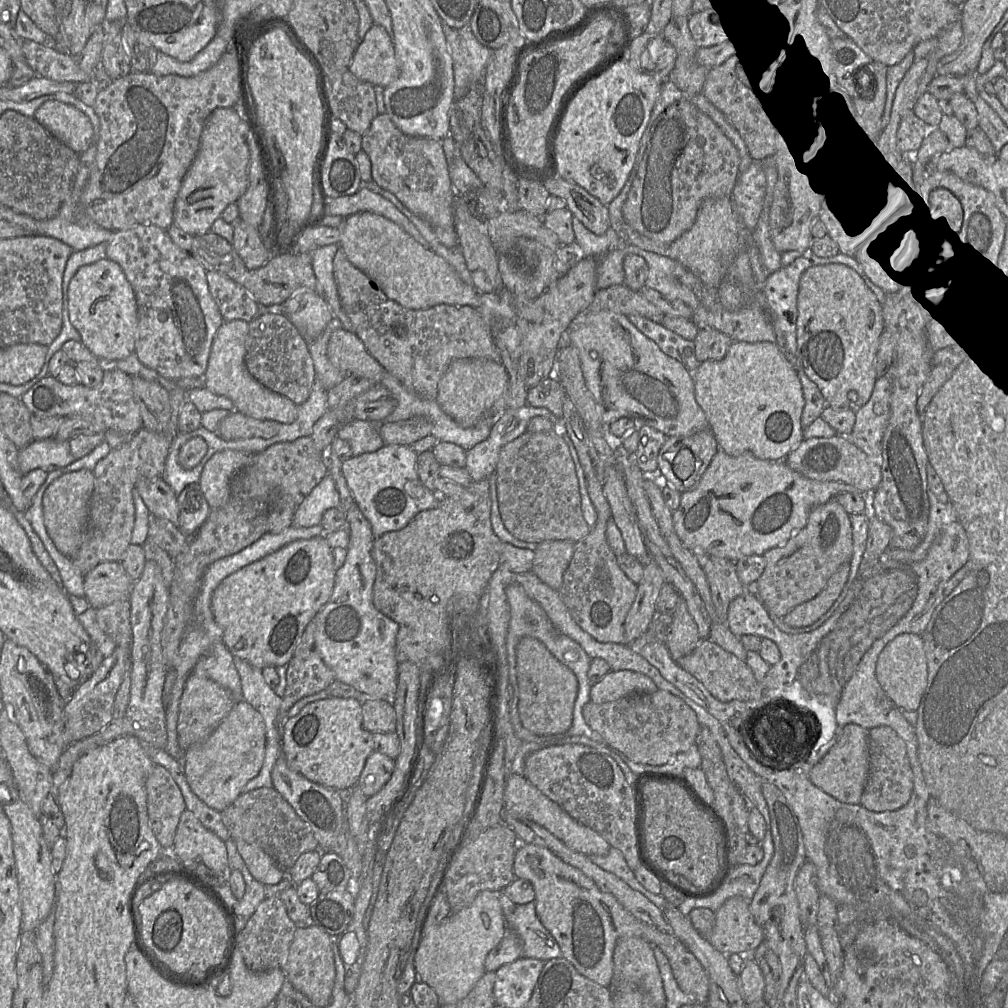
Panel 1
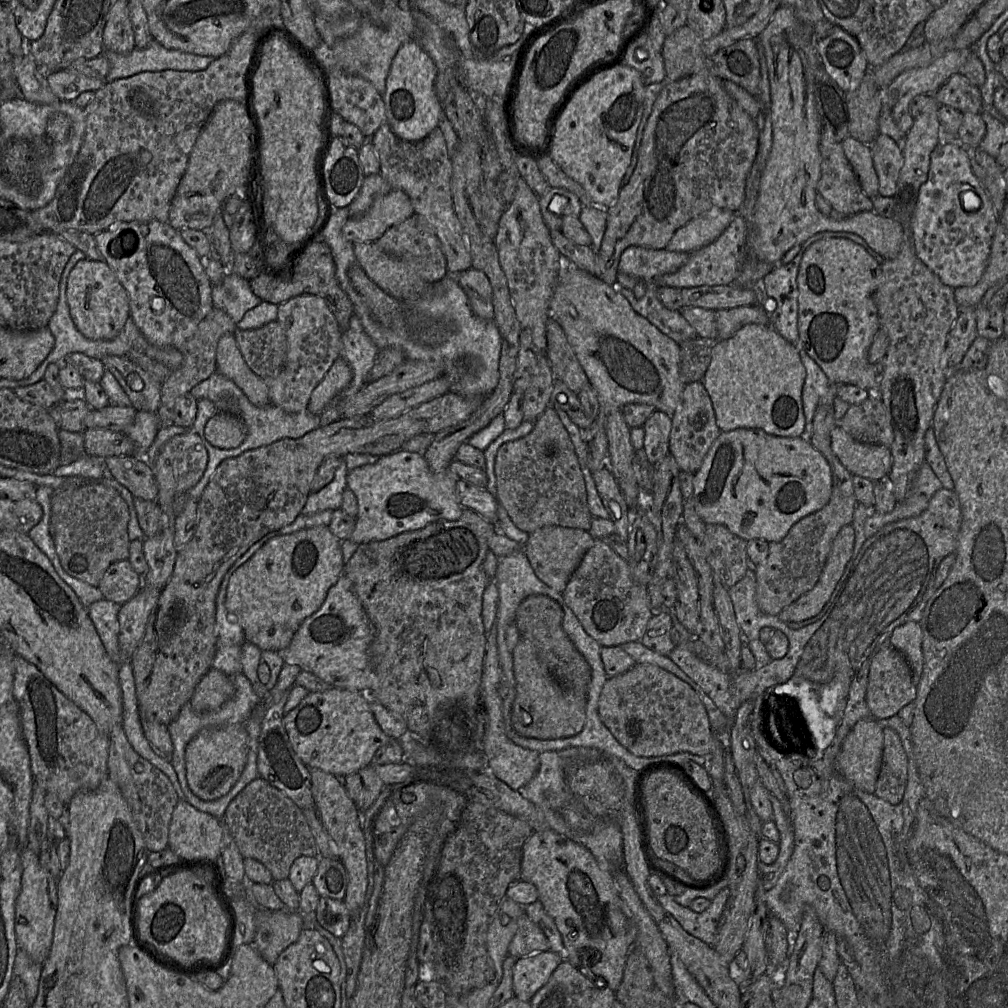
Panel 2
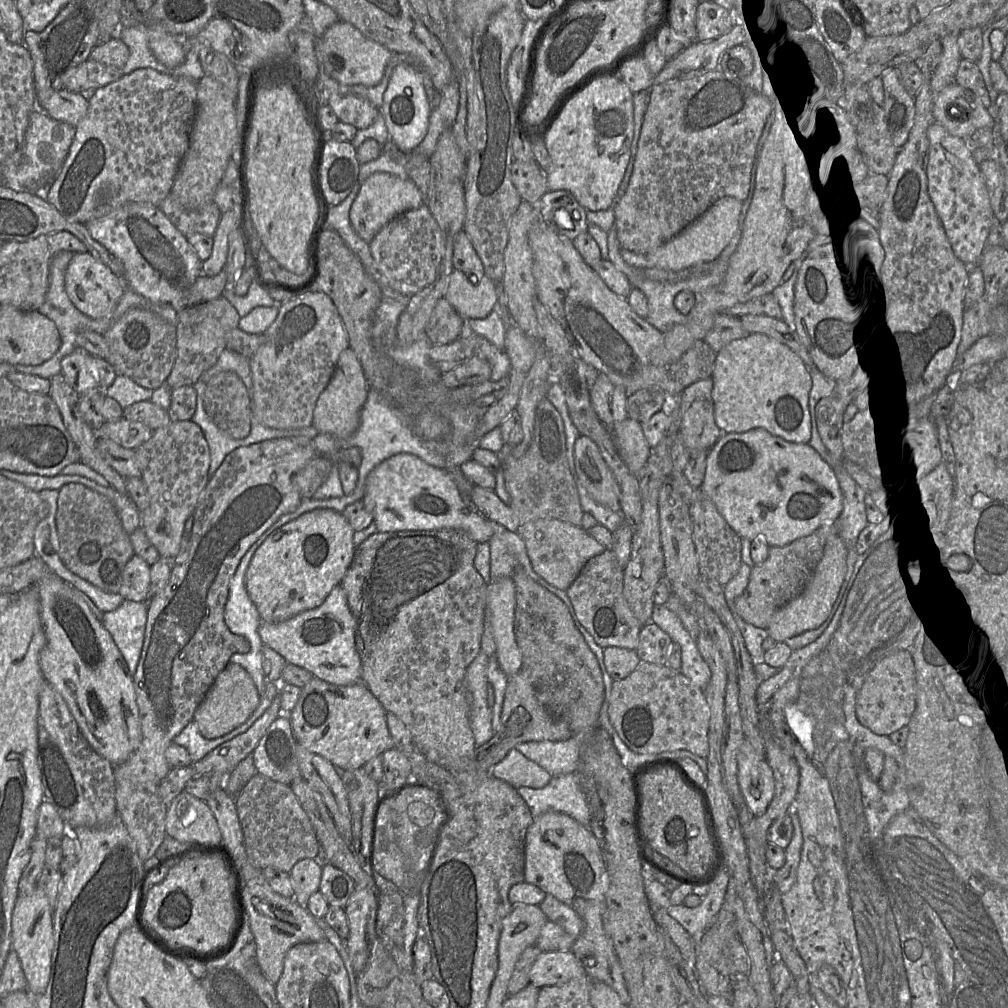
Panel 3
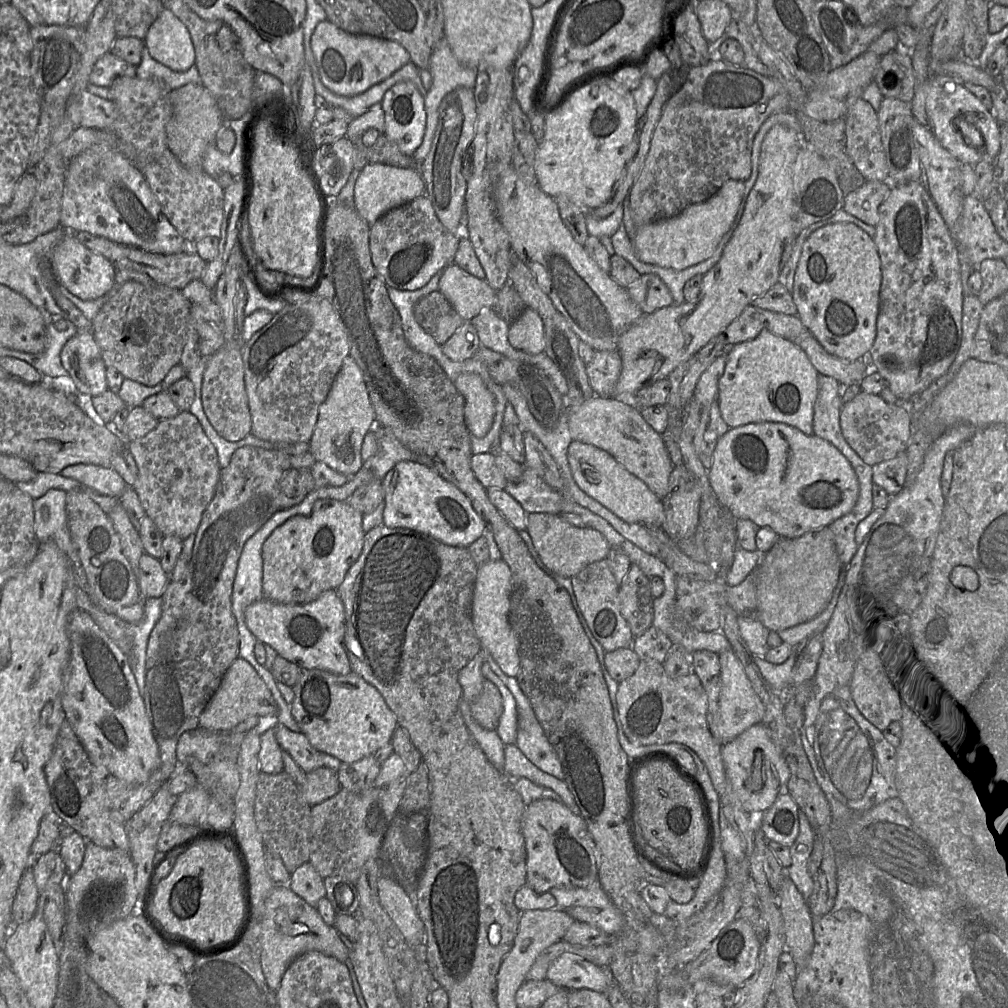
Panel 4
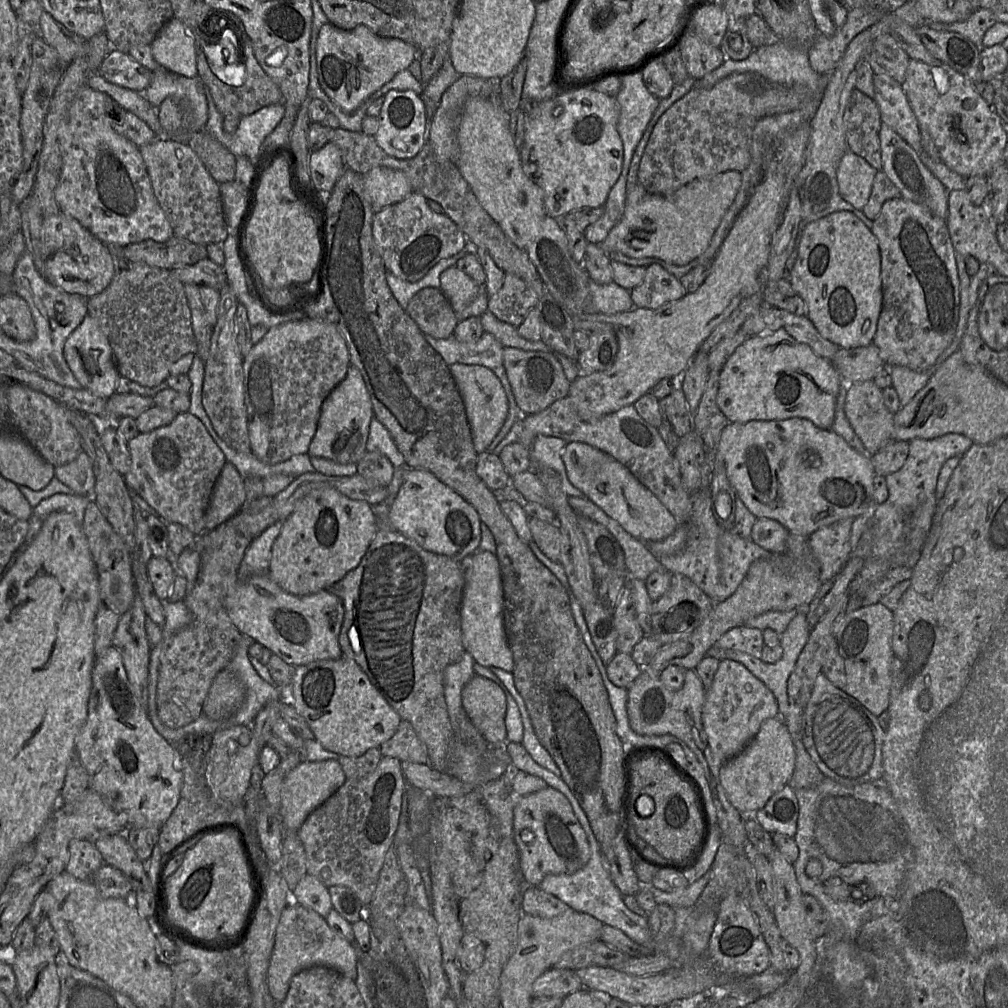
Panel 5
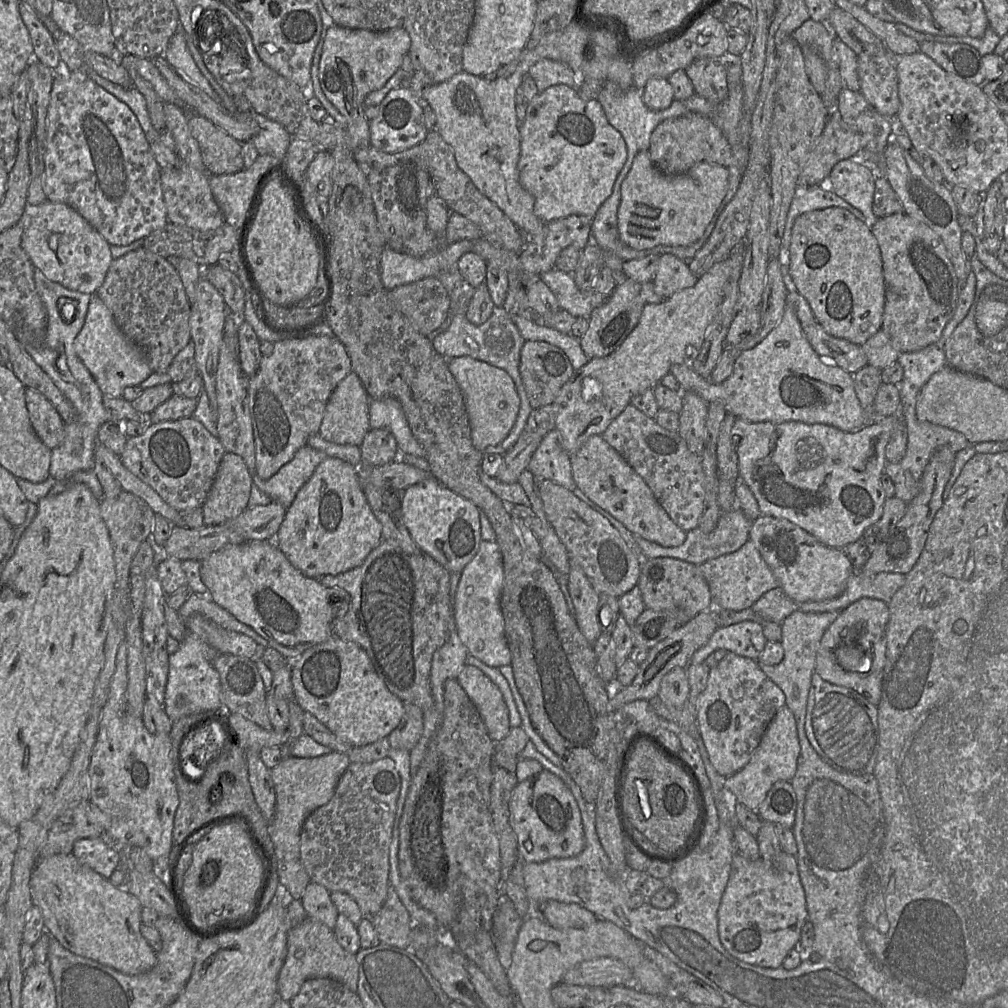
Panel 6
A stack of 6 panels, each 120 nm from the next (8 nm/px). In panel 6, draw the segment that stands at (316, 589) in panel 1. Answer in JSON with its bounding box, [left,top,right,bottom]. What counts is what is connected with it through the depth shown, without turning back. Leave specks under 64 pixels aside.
[275,456,382,579]

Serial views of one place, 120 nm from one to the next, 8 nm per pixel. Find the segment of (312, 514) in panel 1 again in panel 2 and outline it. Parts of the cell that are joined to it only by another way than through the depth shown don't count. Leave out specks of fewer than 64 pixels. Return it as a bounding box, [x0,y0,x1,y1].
[301,460,348,515]

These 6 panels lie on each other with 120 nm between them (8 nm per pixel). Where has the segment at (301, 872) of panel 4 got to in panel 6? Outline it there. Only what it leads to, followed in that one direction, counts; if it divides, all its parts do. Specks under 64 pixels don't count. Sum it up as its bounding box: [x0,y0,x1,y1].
[301,881,338,930]

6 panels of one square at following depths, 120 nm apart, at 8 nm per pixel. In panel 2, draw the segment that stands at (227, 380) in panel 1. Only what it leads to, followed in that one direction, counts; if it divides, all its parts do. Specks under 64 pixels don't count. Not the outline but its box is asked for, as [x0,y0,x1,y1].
[216,333,271,406]

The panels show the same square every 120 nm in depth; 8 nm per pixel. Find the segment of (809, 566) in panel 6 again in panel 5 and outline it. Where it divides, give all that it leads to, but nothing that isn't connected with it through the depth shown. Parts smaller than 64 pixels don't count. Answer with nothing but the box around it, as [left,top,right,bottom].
[750,518,788,553]

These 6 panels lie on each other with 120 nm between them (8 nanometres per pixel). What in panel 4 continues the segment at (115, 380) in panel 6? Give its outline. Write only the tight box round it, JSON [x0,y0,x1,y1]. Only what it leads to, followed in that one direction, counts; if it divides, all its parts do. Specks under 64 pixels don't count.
[60,331,108,398]

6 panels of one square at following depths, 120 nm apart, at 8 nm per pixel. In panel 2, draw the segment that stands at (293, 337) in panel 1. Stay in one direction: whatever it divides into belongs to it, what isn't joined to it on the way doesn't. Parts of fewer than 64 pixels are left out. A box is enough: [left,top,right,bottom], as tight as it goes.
[234,320,288,382]

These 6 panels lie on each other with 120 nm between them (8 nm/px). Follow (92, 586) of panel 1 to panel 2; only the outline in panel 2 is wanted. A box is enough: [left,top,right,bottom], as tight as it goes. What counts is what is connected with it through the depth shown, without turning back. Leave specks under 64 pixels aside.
[98,559,142,605]

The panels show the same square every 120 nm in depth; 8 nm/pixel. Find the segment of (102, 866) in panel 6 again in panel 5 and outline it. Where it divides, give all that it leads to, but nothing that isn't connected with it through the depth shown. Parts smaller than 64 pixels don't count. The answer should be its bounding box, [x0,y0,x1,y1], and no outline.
[64,839,104,880]

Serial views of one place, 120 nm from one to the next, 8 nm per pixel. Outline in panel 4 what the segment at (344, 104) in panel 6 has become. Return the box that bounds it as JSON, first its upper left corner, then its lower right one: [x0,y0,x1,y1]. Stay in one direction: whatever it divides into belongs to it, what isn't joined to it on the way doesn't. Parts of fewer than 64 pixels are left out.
[311,19,411,96]

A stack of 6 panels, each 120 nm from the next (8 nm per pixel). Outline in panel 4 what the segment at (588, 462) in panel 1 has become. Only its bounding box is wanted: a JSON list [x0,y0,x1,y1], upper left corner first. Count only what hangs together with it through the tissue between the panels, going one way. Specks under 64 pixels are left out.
[571,559,634,652]

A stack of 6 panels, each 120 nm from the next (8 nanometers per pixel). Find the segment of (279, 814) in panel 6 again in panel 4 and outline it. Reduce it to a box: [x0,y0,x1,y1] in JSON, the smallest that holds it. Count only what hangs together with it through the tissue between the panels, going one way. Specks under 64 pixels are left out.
[299,766,340,806]

